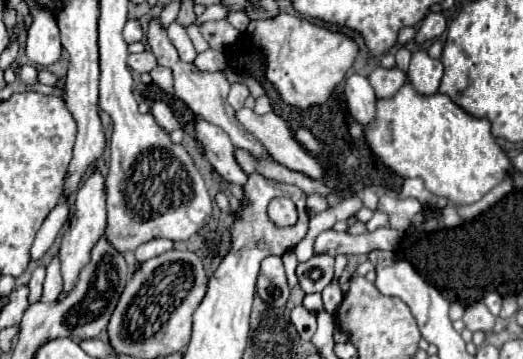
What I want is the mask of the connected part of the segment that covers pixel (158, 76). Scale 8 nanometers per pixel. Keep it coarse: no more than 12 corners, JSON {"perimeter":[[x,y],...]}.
{"perimeter":[[157,65],[151,71],[167,95],[173,95],[173,75],[167,67]]}

